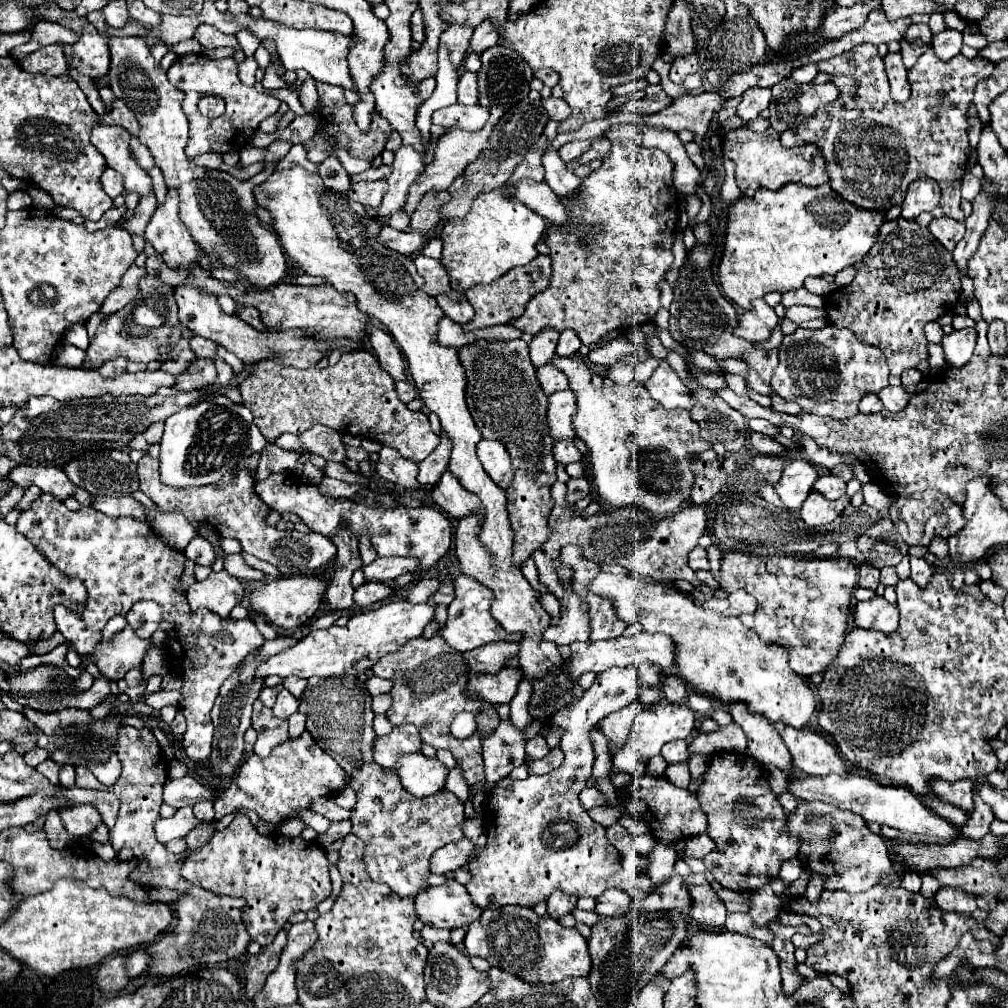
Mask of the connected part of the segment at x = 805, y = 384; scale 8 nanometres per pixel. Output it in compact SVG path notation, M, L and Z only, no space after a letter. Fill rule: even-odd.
M826 326L822 330L804 330L798 328L794 334L784 336L784 342L780 346L780 364L772 376L772 390L782 396L784 400L796 402L804 412L810 414L820 414L836 420L852 418L858 414L858 404L860 400L870 394L870 392L880 392L884 386L888 386L888 364L878 346L864 344L860 342L852 330L848 328L834 328Z

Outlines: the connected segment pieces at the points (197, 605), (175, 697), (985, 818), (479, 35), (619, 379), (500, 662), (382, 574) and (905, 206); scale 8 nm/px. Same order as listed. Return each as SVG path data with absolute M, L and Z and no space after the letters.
M226 570L212 572L204 582L194 582L186 592L192 612L206 608L220 618L228 618L230 610L242 602L242 596L242 582L232 578Z
M160 690L160 692L154 692L154 694L146 694L144 696L144 702L148 706L152 706L154 710L160 710L166 704L178 704L180 698L182 698L182 692L180 690L172 690L172 692Z
M974 794L974 812L972 812L968 824L960 828L960 832L962 832L964 838L980 840L980 838L988 832L988 826L990 826L992 820L994 820L992 810L990 810L982 800L980 800L980 796Z
M482 22L474 28L474 34L470 38L470 48L468 48L468 54L482 54L484 50L492 48L498 44L498 34L496 34L496 28L494 26L488 26L488 22Z
M616 362L608 370L608 378L616 384L630 384L634 380L634 366L630 366L628 362Z
M434 634L430 640L426 638L414 638L404 648L384 654L374 666L374 676L392 680L392 690L388 692L392 696L392 706L386 712L386 718L392 726L412 722L418 726L420 738L424 744L438 748L450 748L450 734L448 726L452 718L462 710L478 712L478 730L468 740L458 740L458 754L454 754L468 786L476 786L484 782L484 766L482 766L482 734L490 734L500 724L498 712L492 704L470 700L464 696L466 684L470 678L480 674L498 674L506 662L514 656L518 656L520 642L492 642L486 646L480 646L472 652L460 652L444 642L440 634Z
M376 558L372 564L362 566L364 578L368 582L390 582L398 578L400 574L408 574L410 570L416 570L420 562L416 558Z
M918 178L908 186L902 202L902 218L914 220L922 212L930 212L940 202L940 186L932 178Z

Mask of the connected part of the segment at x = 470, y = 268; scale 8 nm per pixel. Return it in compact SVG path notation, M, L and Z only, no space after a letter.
M504 188L482 192L464 218L452 218L442 228L444 250L440 262L448 270L452 290L466 292L474 284L490 284L508 270L530 264L538 256L536 244L544 238L546 230L548 222L508 196Z

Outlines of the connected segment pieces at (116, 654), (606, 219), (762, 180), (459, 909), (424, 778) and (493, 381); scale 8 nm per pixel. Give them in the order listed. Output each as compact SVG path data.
M130 626L116 634L110 642L98 642L94 656L96 666L104 676L118 682L132 668L142 666L146 652L150 650L150 638L138 638Z
M614 142L602 166L582 180L580 198L576 198L576 202L564 202L568 210L572 210L572 222L548 230L546 244L552 258L550 286L544 294L532 298L526 312L512 326L532 334L538 334L544 328L554 328L558 332L570 328L578 334L582 344L590 346L610 330L652 322L660 308L658 280L674 262L670 248L674 242L680 202L678 192L672 186L672 168L670 158L658 148L646 148L634 142Z
M748 128L734 130L734 134L726 134L722 140L722 154L736 164L736 182L744 196L752 196L758 188L780 190L788 182L800 182L804 186L820 186L828 182L824 156L812 144L804 148L784 148L780 144L780 134L768 128L762 134L756 134Z
M448 880L446 886L430 886L416 898L416 914L434 928L468 928L482 910L470 898L462 884Z
M410 754L400 758L398 776L408 794L414 798L426 798L444 788L448 770L438 758L426 758L424 754Z
M476 340L472 344L464 346L464 354L460 354L460 364L466 372L466 404L468 410L488 440L498 440L506 446L512 468L514 468L514 480L508 486L508 514L510 524L514 530L514 564L522 566L522 560L528 558L546 538L548 538L548 516L552 510L552 498L550 498L550 486L556 480L556 460L552 458L552 446L554 440L548 432L548 396L540 388L540 382L536 384L536 368L530 362L528 356L528 344L524 340L504 340L504 342L490 342L490 340Z

